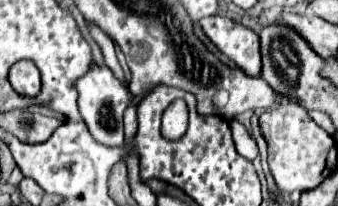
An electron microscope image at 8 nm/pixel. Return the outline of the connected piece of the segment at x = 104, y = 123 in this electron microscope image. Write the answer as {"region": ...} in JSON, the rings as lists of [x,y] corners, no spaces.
{"region":[[[96,63],[90,67],[90,71],[86,71],[76,81],[76,89],[78,89],[80,115],[86,121],[90,133],[96,137],[96,141],[100,141],[102,145],[112,145],[112,147],[124,145],[124,127],[122,127],[124,111],[132,103],[138,105],[142,99],[138,95],[132,95],[128,91],[126,83],[120,81],[120,79],[116,79],[114,73],[106,65],[96,65]]]}

